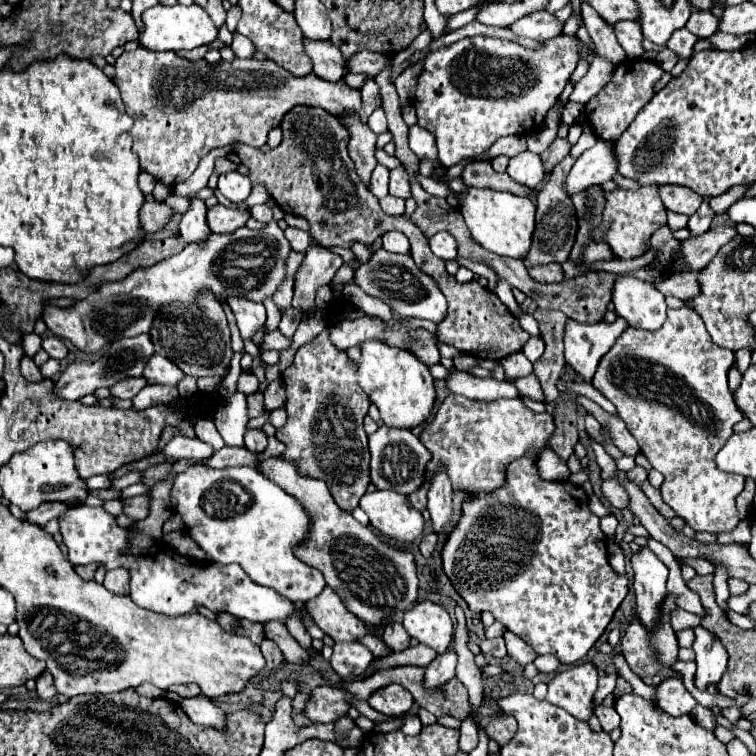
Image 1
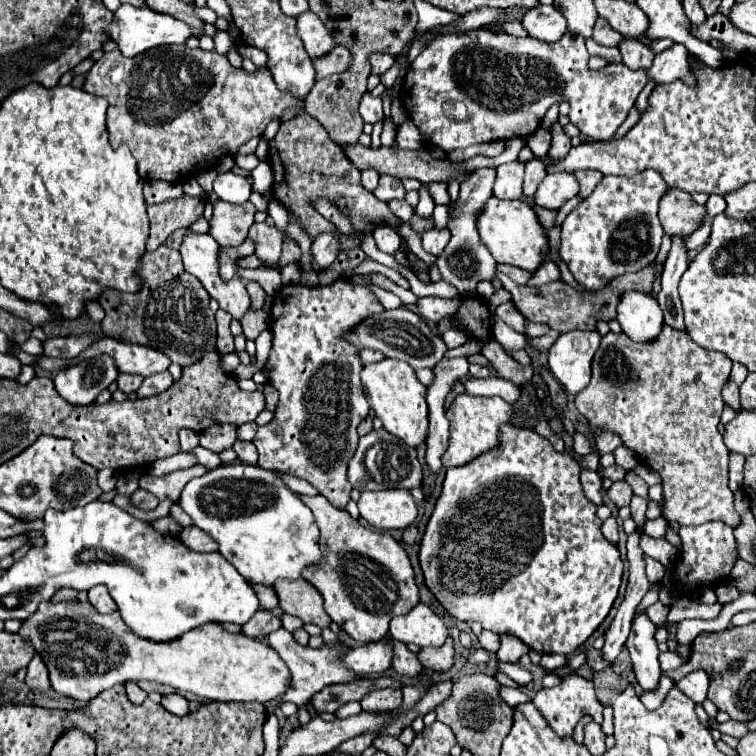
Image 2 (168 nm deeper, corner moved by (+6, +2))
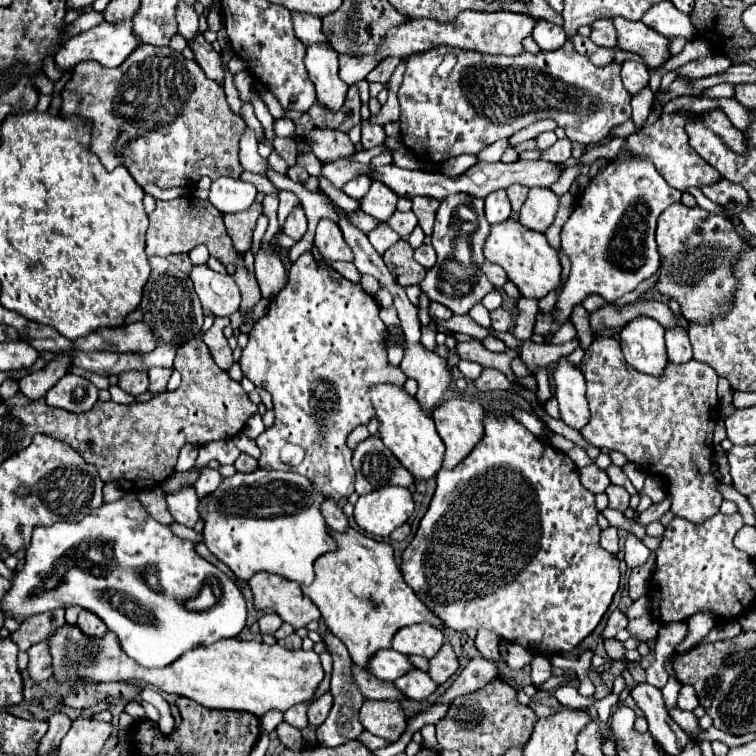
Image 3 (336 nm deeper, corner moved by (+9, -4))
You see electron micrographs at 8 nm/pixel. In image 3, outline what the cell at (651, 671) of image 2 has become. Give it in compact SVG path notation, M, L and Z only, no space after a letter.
M644 681L644 683L636 683L630 695L636 701L636 705L644 711L644 715L648 719L648 731L652 733L652 737L664 749L668 749L670 755L678 755L690 737L668 715L660 689L656 689L654 685L648 685Z

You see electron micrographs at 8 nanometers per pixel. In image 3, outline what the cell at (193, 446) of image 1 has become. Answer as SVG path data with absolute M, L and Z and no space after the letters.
M204 467L200 471L200 477L196 481L196 491L198 491L198 497L204 497L208 495L212 489L216 489L220 485L220 479L222 475L216 471L216 469L210 469L210 467Z

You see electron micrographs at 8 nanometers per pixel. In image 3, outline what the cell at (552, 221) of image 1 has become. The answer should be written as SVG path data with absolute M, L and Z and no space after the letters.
M558 139L550 149L542 151L542 159L552 163L564 163L570 159L570 139Z

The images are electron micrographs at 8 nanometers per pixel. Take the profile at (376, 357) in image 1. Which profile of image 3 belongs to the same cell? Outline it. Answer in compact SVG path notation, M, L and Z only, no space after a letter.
M380 383L378 387L372 385L368 389L368 395L372 399L376 417L380 421L378 433L384 445L398 457L398 461L416 477L416 479L430 479L436 475L442 467L442 455L444 455L444 443L434 427L434 421L420 411L420 405L412 395L404 391L404 387L392 385L392 383Z

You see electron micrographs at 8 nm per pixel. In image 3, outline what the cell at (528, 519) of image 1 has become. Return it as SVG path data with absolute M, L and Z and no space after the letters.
M486 413L484 429L486 429L486 435L484 435L482 443L476 445L474 451L456 465L456 469L438 471L436 493L430 501L426 515L420 521L420 527L412 539L412 543L406 547L406 551L402 555L400 571L406 579L406 583L416 593L416 597L420 597L420 601L426 607L430 607L430 611L436 613L442 619L442 623L450 629L456 629L456 631L488 629L488 631L496 633L498 637L506 639L508 643L516 643L516 645L524 647L532 655L558 655L558 653L572 651L580 641L584 641L596 629L596 625L608 611L612 597L618 589L618 581L620 581L620 569L618 569L616 555L608 553L598 543L600 525L596 523L598 509L594 505L594 493L584 489L584 485L580 483L580 477L578 477L578 469L566 453L554 449L552 445L538 441L538 437L532 435L514 417L498 417L498 415Z

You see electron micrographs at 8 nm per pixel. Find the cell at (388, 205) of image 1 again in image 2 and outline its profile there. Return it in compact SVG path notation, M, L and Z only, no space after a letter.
M399 199L391 201L391 203L389 203L389 209L391 209L391 213L393 213L395 217L399 217L401 221L409 221L409 219L413 217L413 213L415 213L415 209L413 209L407 201L399 201Z

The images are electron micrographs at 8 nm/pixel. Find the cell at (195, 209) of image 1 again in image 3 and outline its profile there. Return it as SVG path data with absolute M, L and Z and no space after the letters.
M202 263L202 265L192 265L190 279L194 283L194 289L204 309L220 317L226 317L238 311L240 291L230 275L220 275L212 271L206 263Z

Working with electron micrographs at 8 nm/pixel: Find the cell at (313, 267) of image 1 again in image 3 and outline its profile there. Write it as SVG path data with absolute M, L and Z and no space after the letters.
M320 219L314 243L324 261L352 261L352 249L344 243L340 227L330 219Z

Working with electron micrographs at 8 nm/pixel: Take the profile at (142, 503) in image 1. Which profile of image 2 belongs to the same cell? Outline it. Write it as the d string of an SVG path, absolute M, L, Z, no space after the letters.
M137 489L137 491L131 495L131 499L133 499L133 505L135 505L135 507L145 509L145 511L151 511L151 509L155 509L155 507L159 505L159 499L157 499L153 493L145 491L145 489Z

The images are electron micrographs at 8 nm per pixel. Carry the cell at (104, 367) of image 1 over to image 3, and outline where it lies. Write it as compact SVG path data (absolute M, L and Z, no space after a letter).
M64 375L48 393L46 403L66 411L88 411L98 401L98 387L80 375Z

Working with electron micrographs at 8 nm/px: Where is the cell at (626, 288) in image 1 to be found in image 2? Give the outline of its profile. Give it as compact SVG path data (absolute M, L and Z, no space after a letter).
M625 293L617 307L617 321L623 333L635 343L655 341L663 327L663 311L645 293Z

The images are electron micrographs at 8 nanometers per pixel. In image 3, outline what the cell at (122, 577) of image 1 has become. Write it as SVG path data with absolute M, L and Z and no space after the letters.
M88 609L80 611L80 615L78 615L78 627L82 627L82 631L86 635L90 635L90 637L100 637L100 635L104 635L108 631L104 627L104 621L96 613L92 613Z

